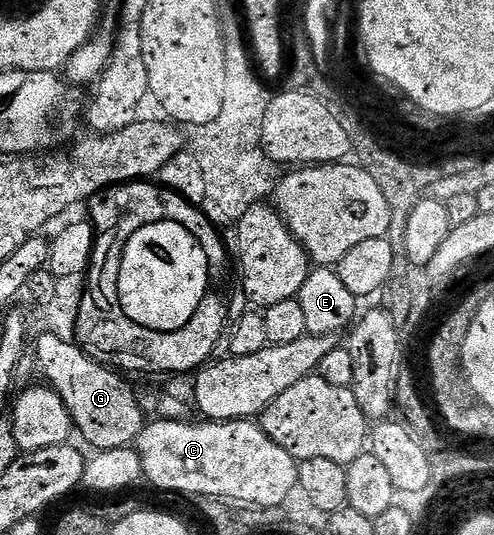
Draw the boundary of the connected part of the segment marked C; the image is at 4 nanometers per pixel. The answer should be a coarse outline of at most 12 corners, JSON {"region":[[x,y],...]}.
{"region":[[152,419],[143,480],[272,511],[298,462],[255,420]]}

